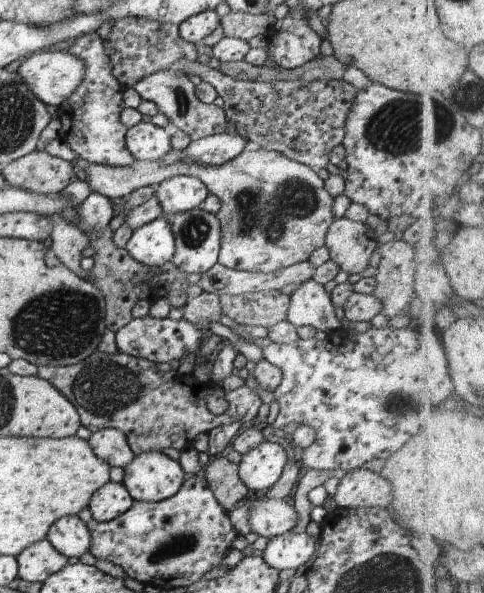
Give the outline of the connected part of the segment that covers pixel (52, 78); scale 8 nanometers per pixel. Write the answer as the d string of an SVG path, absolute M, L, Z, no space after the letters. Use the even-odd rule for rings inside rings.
M68 51L42 52L28 58L19 68L19 75L30 90L45 104L59 107L81 85L86 72L86 63Z

